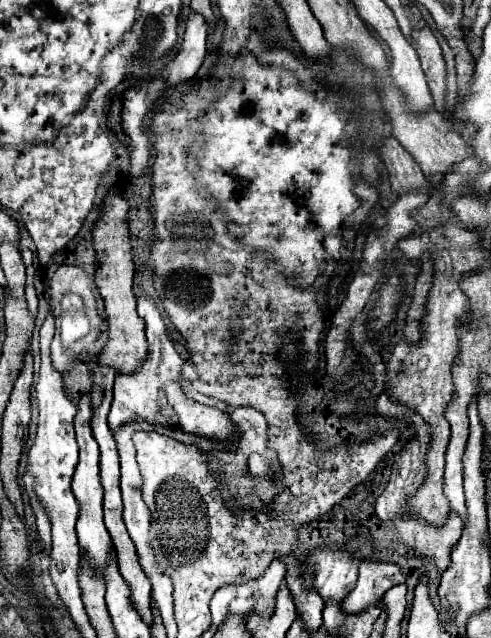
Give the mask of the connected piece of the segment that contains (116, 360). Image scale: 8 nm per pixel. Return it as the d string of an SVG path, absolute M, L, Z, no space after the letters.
M109 192L105 198L105 210L99 222L93 228L93 242L97 250L97 272L95 282L105 300L105 310L109 318L109 342L103 352L97 356L101 366L111 366L117 374L121 372L135 372L147 360L147 338L145 338L145 322L139 318L135 310L135 294L133 294L133 254L129 242L129 228L127 228L127 212L129 202Z

